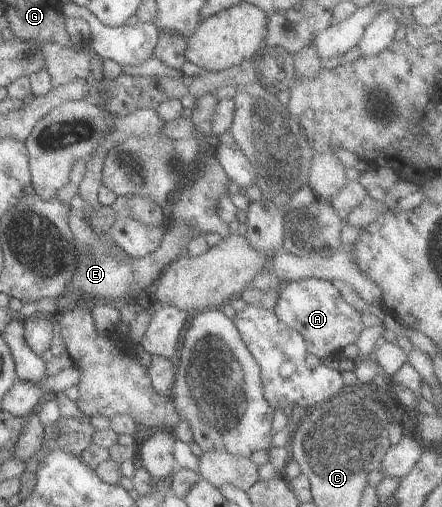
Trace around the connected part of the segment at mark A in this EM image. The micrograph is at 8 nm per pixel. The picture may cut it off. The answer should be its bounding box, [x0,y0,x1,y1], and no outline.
[272,277,364,360]

